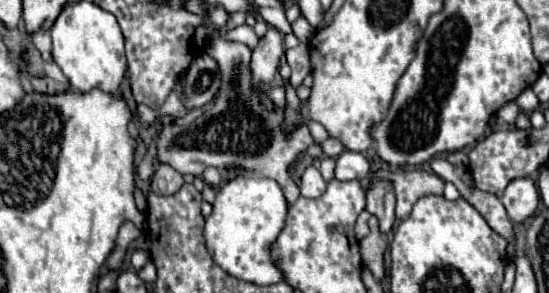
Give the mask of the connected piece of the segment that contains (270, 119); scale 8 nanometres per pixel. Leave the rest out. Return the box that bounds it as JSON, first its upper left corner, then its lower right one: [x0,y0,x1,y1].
[157,36,317,204]

